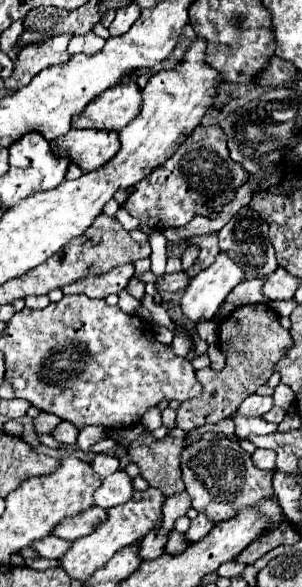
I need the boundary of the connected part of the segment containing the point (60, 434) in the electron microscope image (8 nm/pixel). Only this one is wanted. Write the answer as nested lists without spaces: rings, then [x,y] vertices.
[[[62,422],[62,424],[54,430],[52,436],[54,436],[58,442],[62,442],[62,444],[76,444],[78,430],[76,430],[76,426],[72,426],[72,422]]]

